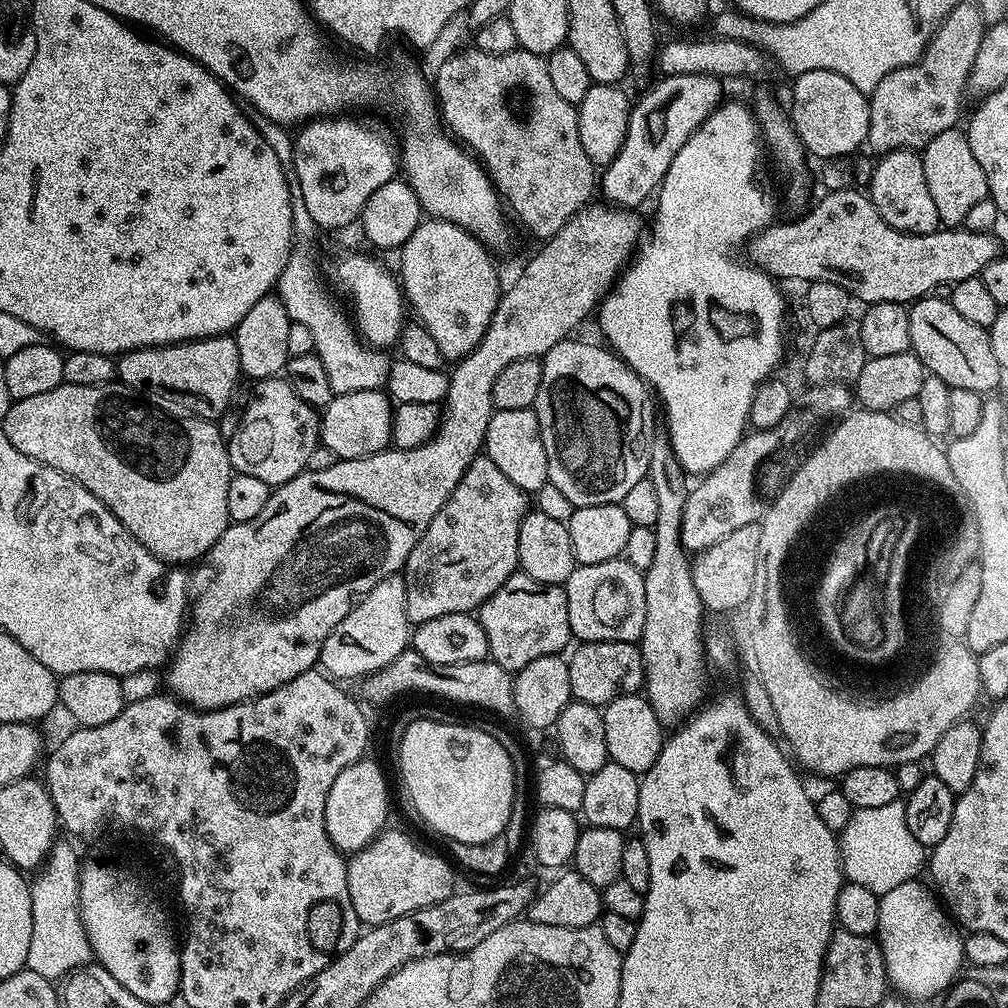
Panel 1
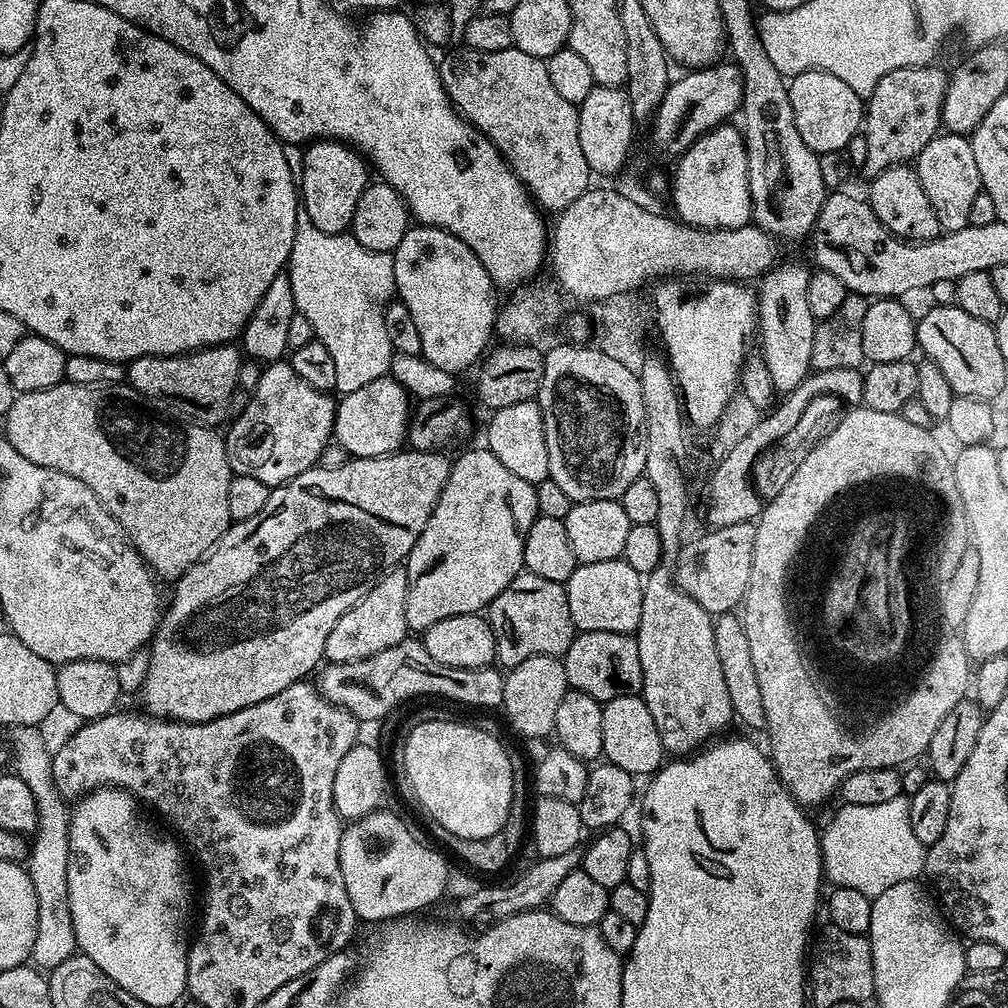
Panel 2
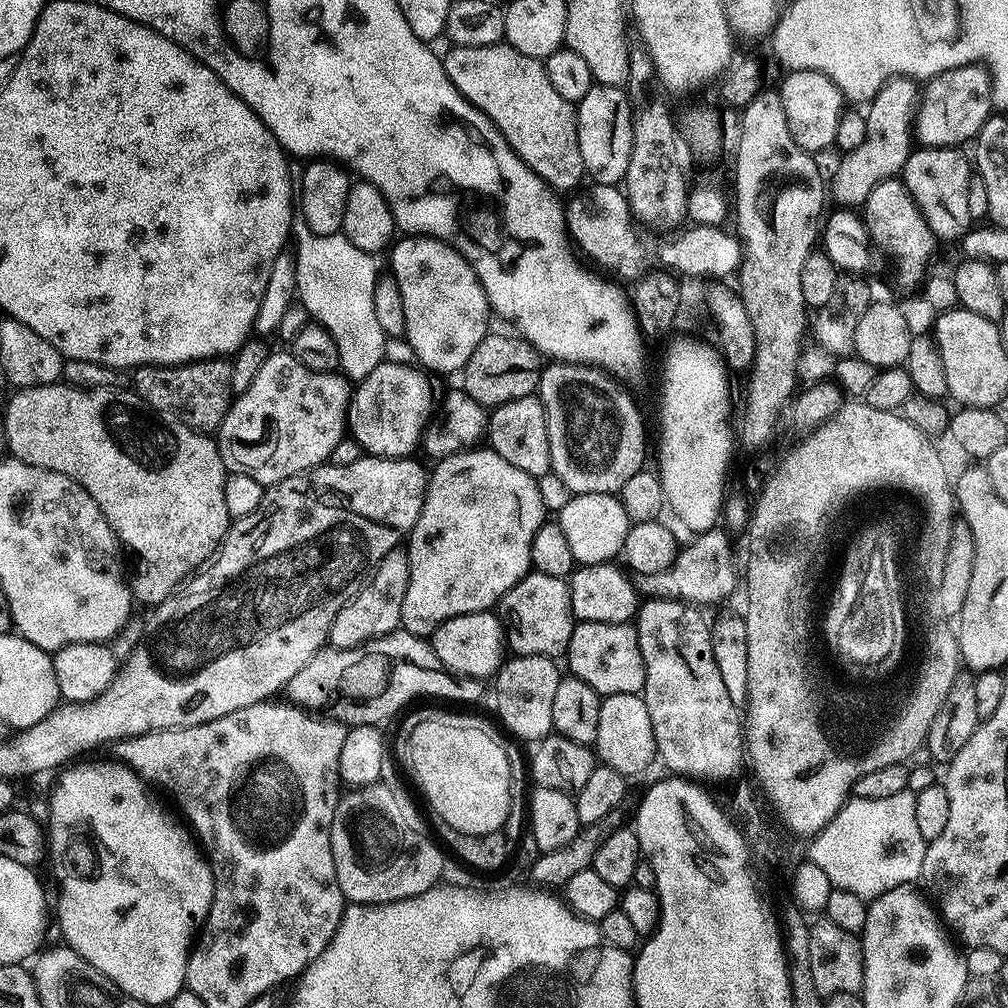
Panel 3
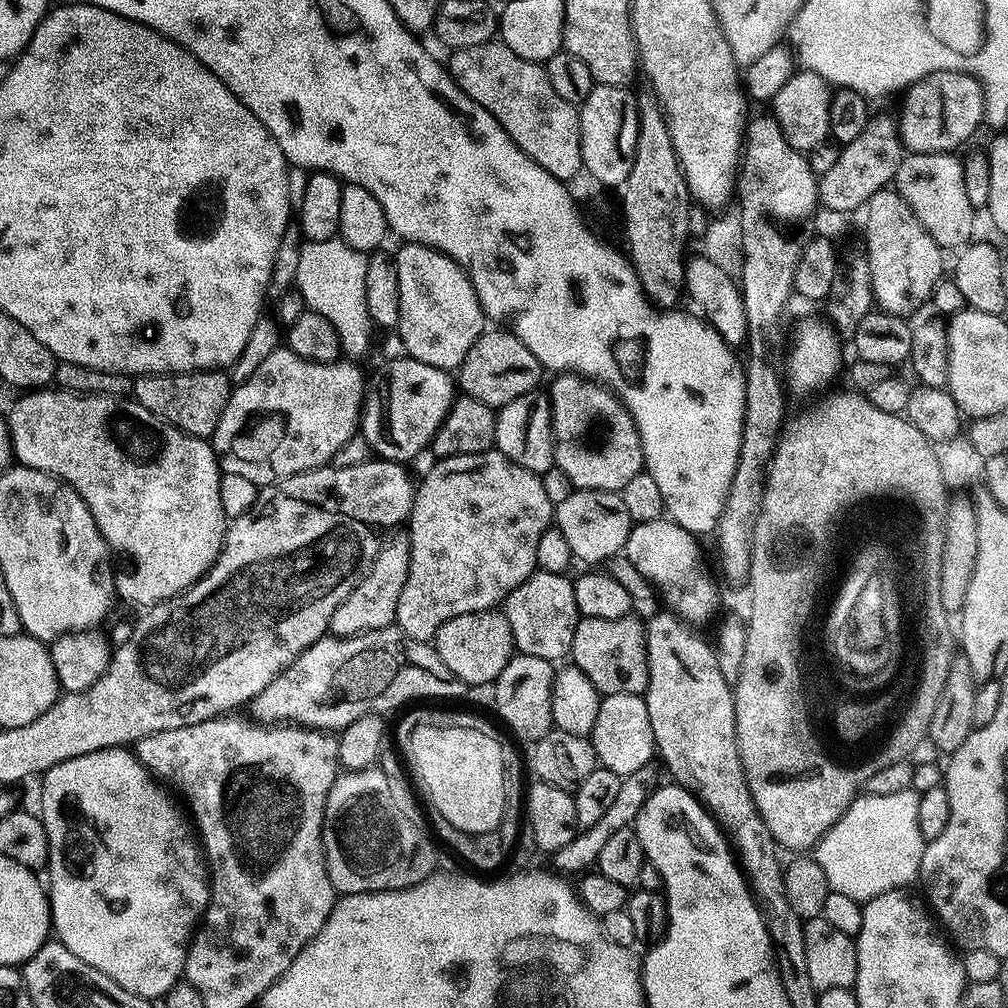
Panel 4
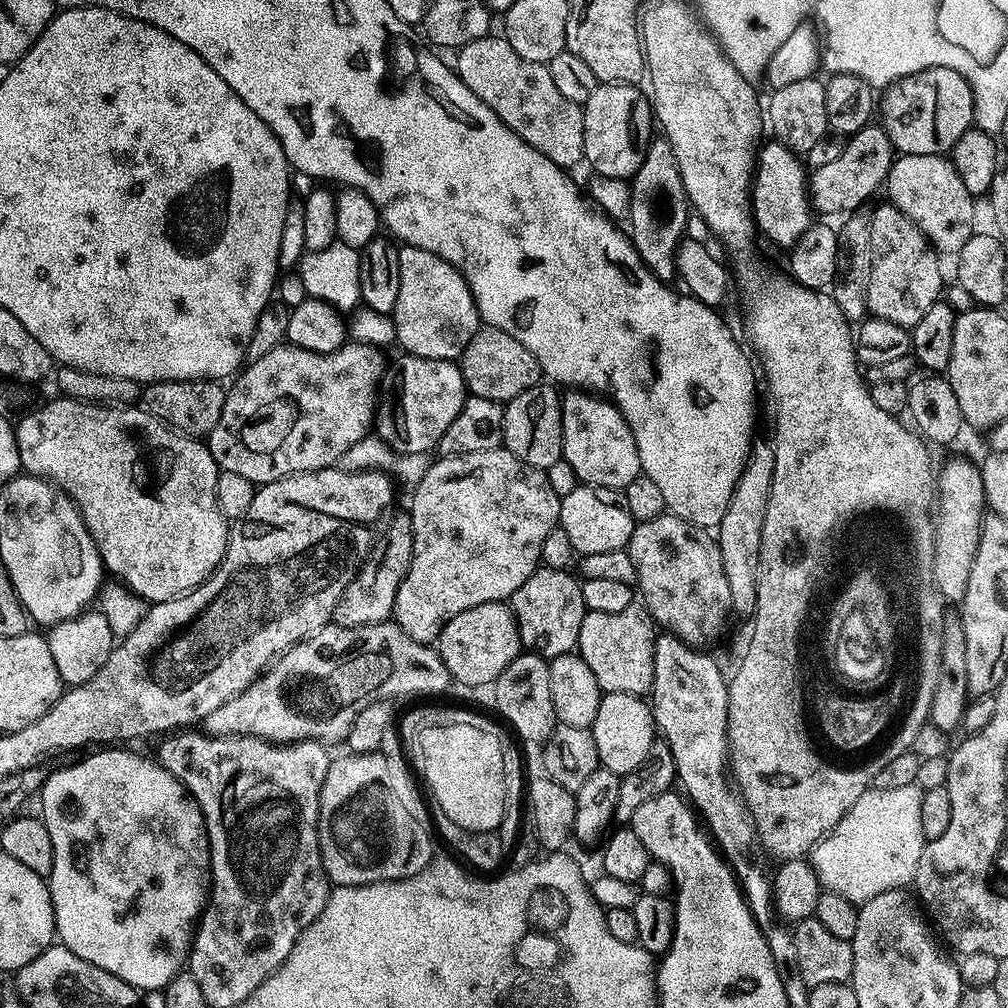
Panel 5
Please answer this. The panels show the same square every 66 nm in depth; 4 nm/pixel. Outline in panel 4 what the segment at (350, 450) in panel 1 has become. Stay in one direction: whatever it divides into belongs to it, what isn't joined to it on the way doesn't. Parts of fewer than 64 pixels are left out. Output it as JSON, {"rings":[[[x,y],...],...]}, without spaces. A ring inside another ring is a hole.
{"rings":[[[411,358],[387,361],[388,369],[384,372],[384,400],[380,396],[365,399],[362,404],[362,438],[367,442],[369,449],[381,460],[409,462],[420,451],[431,445],[434,434],[442,426],[446,414],[450,410],[454,399],[454,380],[443,368],[435,368],[426,362],[418,362]]]}

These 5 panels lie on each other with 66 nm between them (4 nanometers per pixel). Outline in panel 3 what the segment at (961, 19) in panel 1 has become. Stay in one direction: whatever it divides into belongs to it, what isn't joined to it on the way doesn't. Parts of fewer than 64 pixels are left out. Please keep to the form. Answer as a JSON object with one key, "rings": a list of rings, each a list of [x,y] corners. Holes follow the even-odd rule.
{"rings":[[[897,76],[880,87],[866,108],[868,125],[865,141],[854,151],[843,153],[842,166],[830,182],[830,196],[840,203],[837,205],[863,205],[864,199],[870,190],[874,190],[874,186],[878,186],[878,182],[886,182],[903,173],[908,156],[914,151],[914,121],[921,104],[922,88],[915,79]]]}

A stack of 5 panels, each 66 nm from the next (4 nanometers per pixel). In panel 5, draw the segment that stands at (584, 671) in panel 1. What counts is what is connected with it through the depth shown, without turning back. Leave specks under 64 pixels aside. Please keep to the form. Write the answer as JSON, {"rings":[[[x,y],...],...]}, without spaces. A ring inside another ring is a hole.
{"rings":[[[633,606],[618,614],[584,613],[582,630],[578,634],[578,655],[590,666],[594,678],[598,678],[601,693],[621,692],[639,697],[651,693],[658,632],[653,621],[638,608]]]}

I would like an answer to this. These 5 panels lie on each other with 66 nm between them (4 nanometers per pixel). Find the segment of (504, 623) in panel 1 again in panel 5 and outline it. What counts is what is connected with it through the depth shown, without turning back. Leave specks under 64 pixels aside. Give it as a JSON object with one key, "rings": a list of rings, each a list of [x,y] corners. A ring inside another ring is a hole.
{"rings":[[[541,566],[510,597],[510,607],[516,616],[521,645],[529,653],[551,658],[569,655],[577,647],[586,609],[580,589],[581,581],[575,580],[572,574],[562,568]]]}

